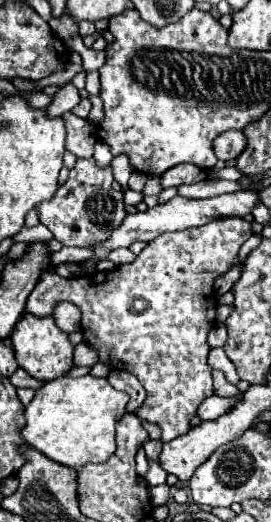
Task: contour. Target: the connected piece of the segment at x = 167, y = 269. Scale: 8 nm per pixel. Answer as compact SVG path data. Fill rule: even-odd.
M222 217L202 227L164 233L150 241L134 263L120 265L110 273L96 271L74 279L62 279L52 271L44 273L28 299L26 313L48 317L52 315L56 303L74 303L82 313L84 341L98 351L100 361L112 369L130 371L146 389L146 401L136 415L158 425L162 429L162 441L174 439L190 429L190 419L196 415L200 401L214 393L212 367L206 361L210 351L206 335L214 327L218 307L212 285L216 277L224 275L230 269L230 263L238 257L242 243L250 237L250 223L242 221L240 217Z

